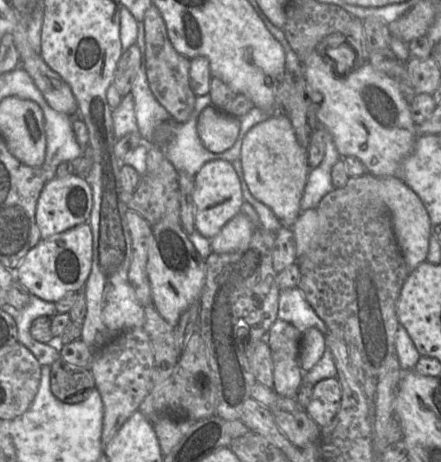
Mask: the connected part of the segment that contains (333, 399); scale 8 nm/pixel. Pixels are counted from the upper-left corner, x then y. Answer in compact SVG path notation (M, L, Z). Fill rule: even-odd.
M336 377L320 380L312 386L312 397L304 411L320 427L326 427L340 408L341 386Z

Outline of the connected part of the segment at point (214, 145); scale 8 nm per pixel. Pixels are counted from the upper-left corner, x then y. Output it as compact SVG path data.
M210 105L202 110L198 118L197 131L207 150L222 153L235 144L240 132L240 121Z

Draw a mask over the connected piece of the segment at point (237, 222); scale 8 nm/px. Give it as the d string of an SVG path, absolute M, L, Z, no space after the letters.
M238 213L210 239L211 250L217 254L224 254L242 249L249 244L255 230L256 225L251 219L243 213Z

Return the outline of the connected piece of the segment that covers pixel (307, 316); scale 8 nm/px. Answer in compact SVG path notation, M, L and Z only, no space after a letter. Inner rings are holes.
M298 287L280 291L278 318L292 324L302 334L312 327L325 336L329 332Z

